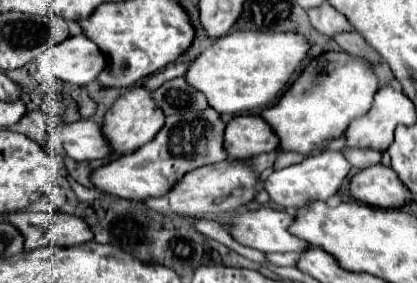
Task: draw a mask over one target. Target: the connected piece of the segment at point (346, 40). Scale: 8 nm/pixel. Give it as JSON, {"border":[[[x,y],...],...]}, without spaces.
{"border":[[[356,29],[338,33],[332,39],[340,45],[340,49],[344,49],[344,51],[348,51],[352,55],[358,55],[358,57],[366,57],[374,67],[380,63],[380,55],[368,47],[368,43],[362,39],[362,35]]]}

